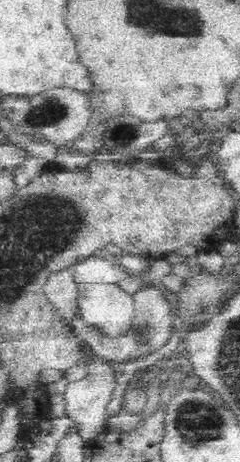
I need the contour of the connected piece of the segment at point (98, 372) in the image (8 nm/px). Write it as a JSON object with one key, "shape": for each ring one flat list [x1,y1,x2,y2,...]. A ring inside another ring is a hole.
{"shape":[[97,356,86,365,89,369,89,378,77,382,68,381,64,391,65,414,64,418,75,422,77,433,84,441,90,441,93,437,106,431,105,407,111,400,111,395,117,387,115,371,110,364,103,362]]}

